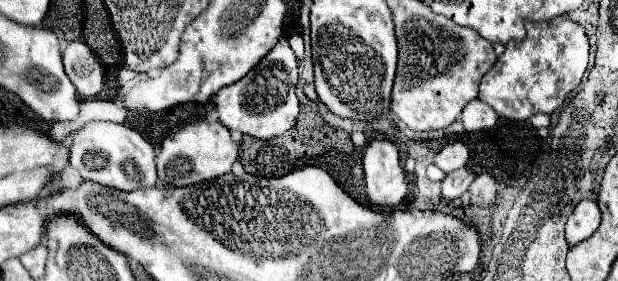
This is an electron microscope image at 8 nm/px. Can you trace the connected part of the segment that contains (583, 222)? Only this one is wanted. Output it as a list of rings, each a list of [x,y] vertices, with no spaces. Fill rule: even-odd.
[[[591,199],[581,201],[573,209],[573,213],[565,225],[565,239],[567,239],[569,247],[589,239],[597,231],[599,221],[601,221],[601,211],[597,207],[597,201],[591,201]]]

